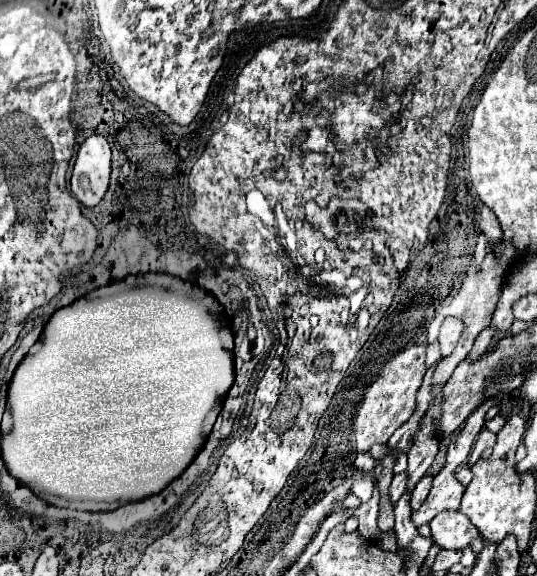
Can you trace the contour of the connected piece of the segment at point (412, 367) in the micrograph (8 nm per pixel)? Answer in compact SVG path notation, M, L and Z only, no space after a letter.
M409 345L385 363L369 395L417 395L425 371L425 347Z

